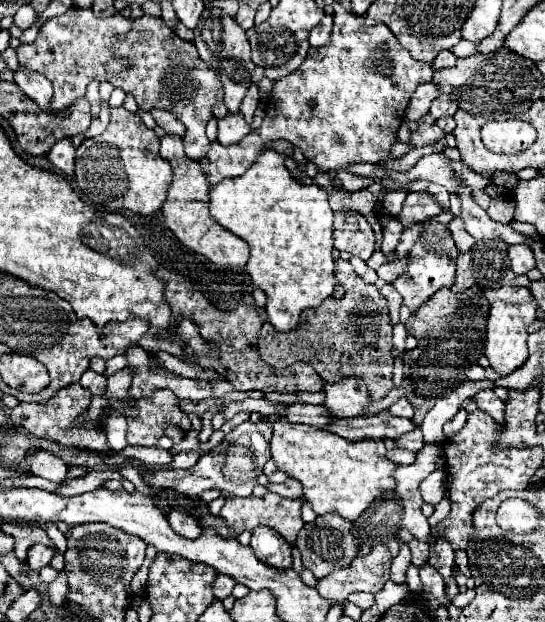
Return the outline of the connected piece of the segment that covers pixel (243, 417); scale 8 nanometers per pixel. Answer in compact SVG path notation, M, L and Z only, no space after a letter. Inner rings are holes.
M240 412L240 414L236 414L230 422L224 422L222 432L228 432L228 430L236 428L238 424L242 424L242 422L260 422L260 420L262 420L262 416L260 416L258 412Z

